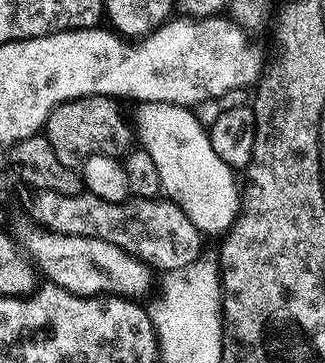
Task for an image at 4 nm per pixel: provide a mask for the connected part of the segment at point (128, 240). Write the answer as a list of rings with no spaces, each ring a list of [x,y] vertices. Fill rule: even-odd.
[[[38,190],[32,196],[33,218],[41,225],[38,227],[42,231],[107,240],[107,244],[123,248],[123,252],[143,260],[157,272],[187,268],[202,257],[201,231],[195,228],[195,224],[191,224],[191,220],[187,220],[183,208],[162,197],[130,197],[123,202],[108,202],[88,192],[60,194],[50,190]]]

